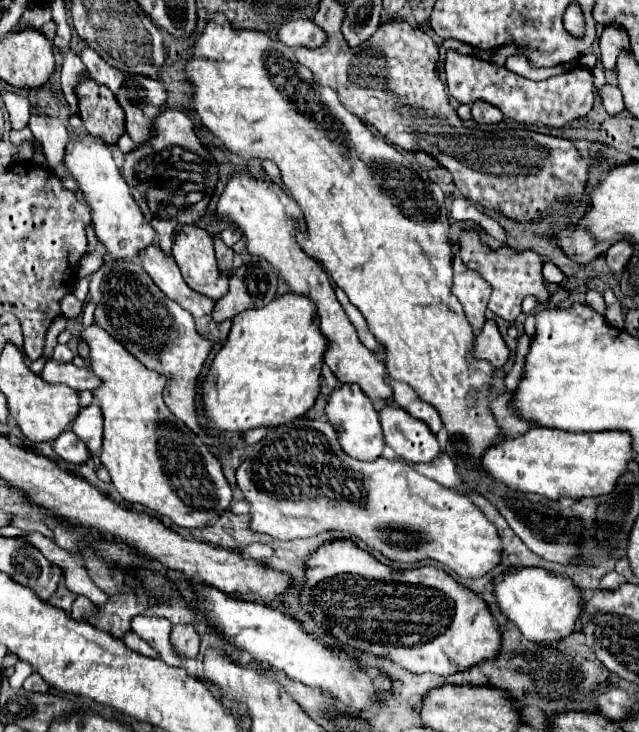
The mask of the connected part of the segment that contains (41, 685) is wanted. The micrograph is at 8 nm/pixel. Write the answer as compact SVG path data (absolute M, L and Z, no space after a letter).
M34 672L26 682L24 682L24 688L28 692L48 692L48 684Z

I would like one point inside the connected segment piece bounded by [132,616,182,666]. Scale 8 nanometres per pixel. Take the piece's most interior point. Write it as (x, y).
(154, 630)

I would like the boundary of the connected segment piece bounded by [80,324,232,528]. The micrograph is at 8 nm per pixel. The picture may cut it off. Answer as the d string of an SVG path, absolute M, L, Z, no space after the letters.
M80 326L80 340L90 348L92 372L102 378L102 384L92 390L94 402L102 408L104 414L104 444L100 460L108 468L112 476L112 484L120 492L126 502L138 502L162 516L168 516L176 526L184 528L202 528L208 520L220 512L224 512L230 504L232 490L222 472L220 460L210 452L210 448L202 442L202 438L186 428L182 420L172 416L170 408L162 400L162 388L166 384L164 376L156 370L148 370L140 364L122 344L118 344L106 330L100 326Z

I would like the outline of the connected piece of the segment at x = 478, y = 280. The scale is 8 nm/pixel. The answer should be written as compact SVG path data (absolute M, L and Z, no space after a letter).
M466 270L466 272L454 276L452 292L458 296L472 328L480 328L486 320L484 314L486 314L486 306L488 306L490 294L492 294L490 284L484 282L484 278L480 274L476 274L474 270Z

